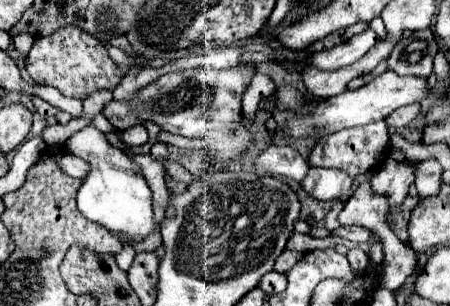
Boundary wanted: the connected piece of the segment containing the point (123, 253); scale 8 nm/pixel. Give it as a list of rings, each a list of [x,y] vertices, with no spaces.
[[[124,244],[124,246],[122,246],[122,250],[120,250],[114,258],[116,258],[116,264],[118,264],[122,270],[128,270],[128,268],[132,266],[134,256],[136,256],[136,252],[134,252],[132,244]]]

